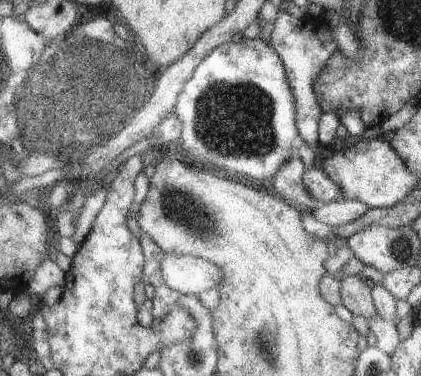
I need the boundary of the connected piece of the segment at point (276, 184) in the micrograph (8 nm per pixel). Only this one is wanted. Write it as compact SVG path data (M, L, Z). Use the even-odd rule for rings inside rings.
M292 151L288 161L284 161L284 165L280 165L280 169L272 175L272 179L268 183L272 185L273 195L284 199L290 206L304 207L304 209L312 211L318 201L312 199L302 187L301 179L305 170L299 155L296 151Z

